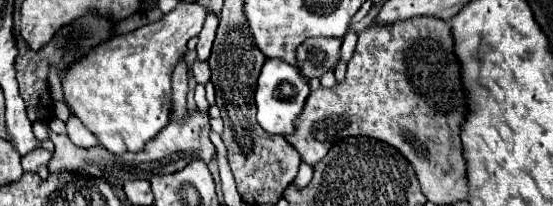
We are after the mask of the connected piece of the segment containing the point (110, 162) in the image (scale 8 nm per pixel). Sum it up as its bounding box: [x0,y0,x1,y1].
[49,113,215,187]

